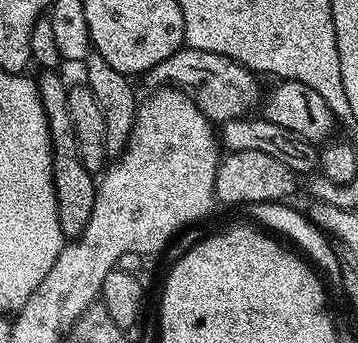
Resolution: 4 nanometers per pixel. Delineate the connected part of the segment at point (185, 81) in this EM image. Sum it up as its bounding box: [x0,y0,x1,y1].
[143,47,263,123]

